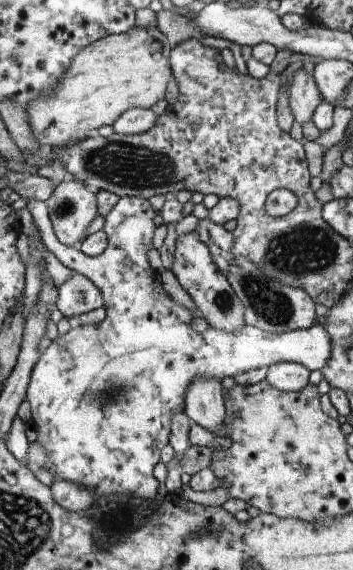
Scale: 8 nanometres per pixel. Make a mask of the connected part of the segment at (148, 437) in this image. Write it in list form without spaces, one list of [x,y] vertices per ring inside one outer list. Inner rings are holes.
[[[119,198],[104,217],[102,230],[108,234],[108,247],[100,256],[88,256],[73,246],[63,245],[56,238],[45,201],[31,200],[26,207],[32,213],[44,246],[65,267],[88,277],[104,296],[106,318],[97,325],[71,328],[65,335],[54,339],[39,356],[26,391],[37,441],[48,450],[56,479],[89,488],[98,502],[104,501],[111,493],[135,493],[145,500],[155,499],[159,483],[153,477],[153,467],[159,463],[161,449],[171,439],[171,419],[177,412],[184,411],[187,389],[197,377],[222,380],[279,362],[295,362],[319,371],[329,361],[331,338],[321,324],[280,334],[249,325],[236,333],[211,327],[203,333],[191,329],[191,320],[196,315],[177,305],[161,287],[161,281],[157,281],[145,255],[151,249],[151,237],[155,231],[155,211],[148,198]]]

